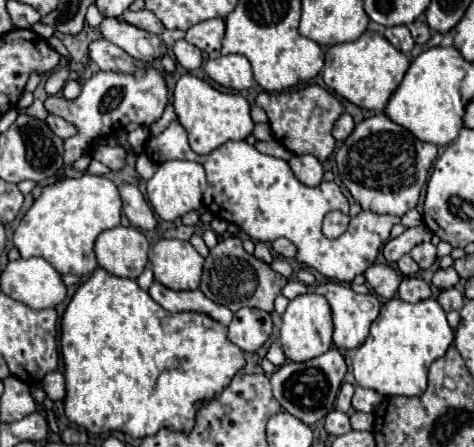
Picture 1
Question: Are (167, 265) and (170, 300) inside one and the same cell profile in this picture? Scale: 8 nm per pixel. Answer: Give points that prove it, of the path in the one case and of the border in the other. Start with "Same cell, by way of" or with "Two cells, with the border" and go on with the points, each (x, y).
Two cells, with the border (154, 280), (164, 285), (164, 287), (168, 287), (168, 289), (174, 291), (196, 290), (199, 288)

